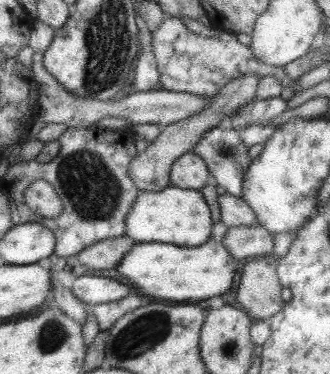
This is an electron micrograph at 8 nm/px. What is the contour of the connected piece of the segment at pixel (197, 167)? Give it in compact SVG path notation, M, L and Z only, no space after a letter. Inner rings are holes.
M188 152L181 155L171 165L168 176L170 185L183 189L199 190L206 185L209 174L199 155Z

